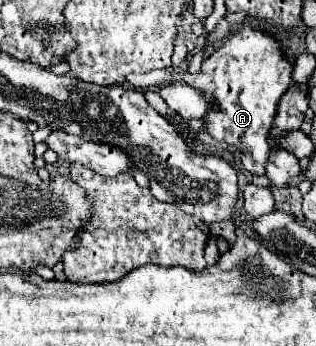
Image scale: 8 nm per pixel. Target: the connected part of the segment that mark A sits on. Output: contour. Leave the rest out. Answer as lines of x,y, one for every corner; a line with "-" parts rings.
239,26
233,36
217,42
211,56
203,60
197,76
183,76
183,80
195,90
201,90
201,94
213,96
215,104
203,118
205,126
217,142
239,148
241,164
251,174
265,172
265,162
271,152
267,134
273,126
279,100
291,86
291,70
291,62
285,60
279,44
271,36
249,26

